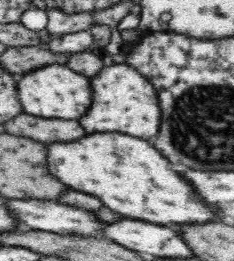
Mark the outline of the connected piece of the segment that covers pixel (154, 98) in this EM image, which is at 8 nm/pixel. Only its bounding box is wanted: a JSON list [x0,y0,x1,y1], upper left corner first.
[81,63,161,139]

